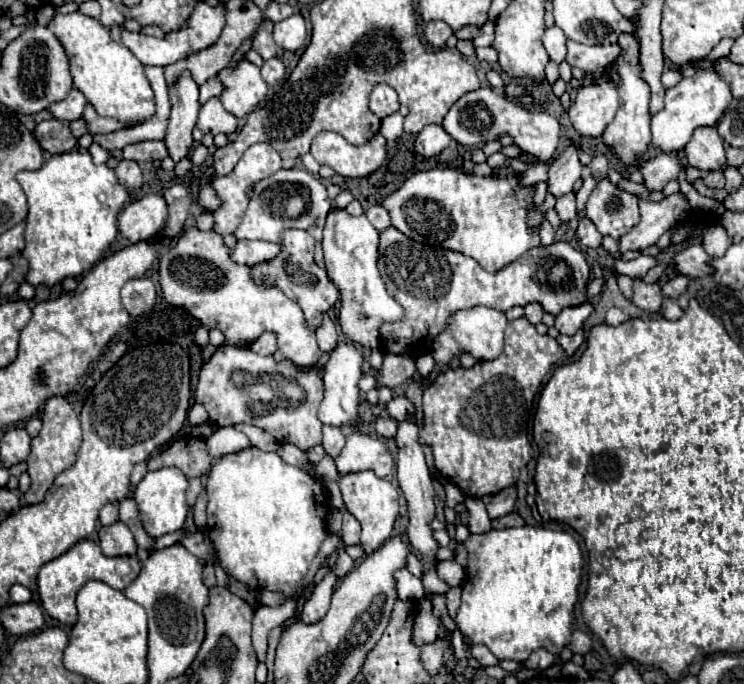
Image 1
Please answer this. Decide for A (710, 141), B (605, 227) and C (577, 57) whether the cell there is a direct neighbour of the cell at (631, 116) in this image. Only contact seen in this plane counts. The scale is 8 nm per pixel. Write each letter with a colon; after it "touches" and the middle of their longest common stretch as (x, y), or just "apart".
A: apart
B: apart
C: touches (610, 63)

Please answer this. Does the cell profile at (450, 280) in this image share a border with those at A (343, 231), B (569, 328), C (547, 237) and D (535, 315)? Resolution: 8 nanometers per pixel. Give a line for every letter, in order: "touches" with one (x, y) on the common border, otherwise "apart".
A: touches (387, 293)
B: touches (572, 305)
C: touches (547, 245)
D: touches (539, 303)

